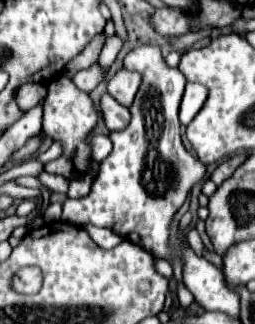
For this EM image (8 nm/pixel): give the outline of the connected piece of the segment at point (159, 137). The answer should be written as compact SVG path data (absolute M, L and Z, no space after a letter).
M139 46L131 50L125 56L125 68L127 70L137 70L143 80L141 86L135 94L135 100L129 108L133 122L121 132L111 132L109 138L113 142L113 152L101 162L99 176L93 182L93 188L89 196L79 198L79 200L65 200L63 202L63 222L71 222L75 226L83 224L93 224L101 228L111 228L125 240L131 240L133 244L139 244L147 252L151 252L155 258L169 260L171 258L171 248L169 248L169 224L173 214L181 208L185 202L185 196L193 188L195 182L199 182L205 176L205 164L199 162L195 156L191 156L183 142L181 142L181 124L179 124L179 102L187 84L187 78L179 72L179 68L167 66L161 48L159 46Z

